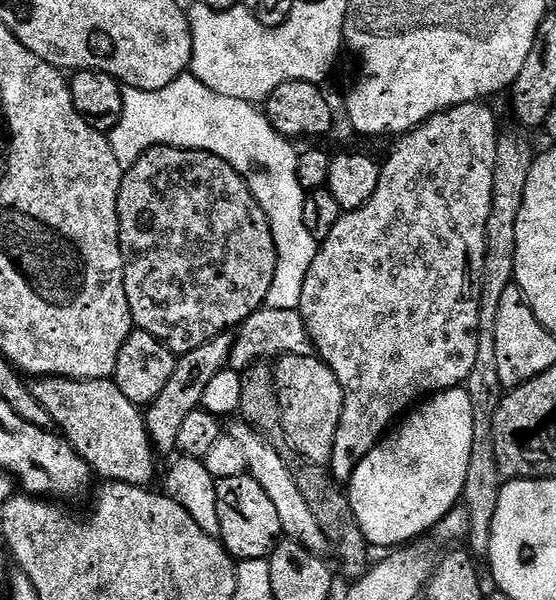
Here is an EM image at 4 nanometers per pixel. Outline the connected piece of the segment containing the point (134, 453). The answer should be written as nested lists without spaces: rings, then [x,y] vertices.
[[[38,376],[29,384],[31,394],[51,414],[60,435],[87,462],[90,473],[102,476],[102,481],[114,484],[152,485],[153,475],[157,472],[158,453],[153,451],[142,409],[119,390],[119,386],[108,380],[72,380],[66,376]]]

